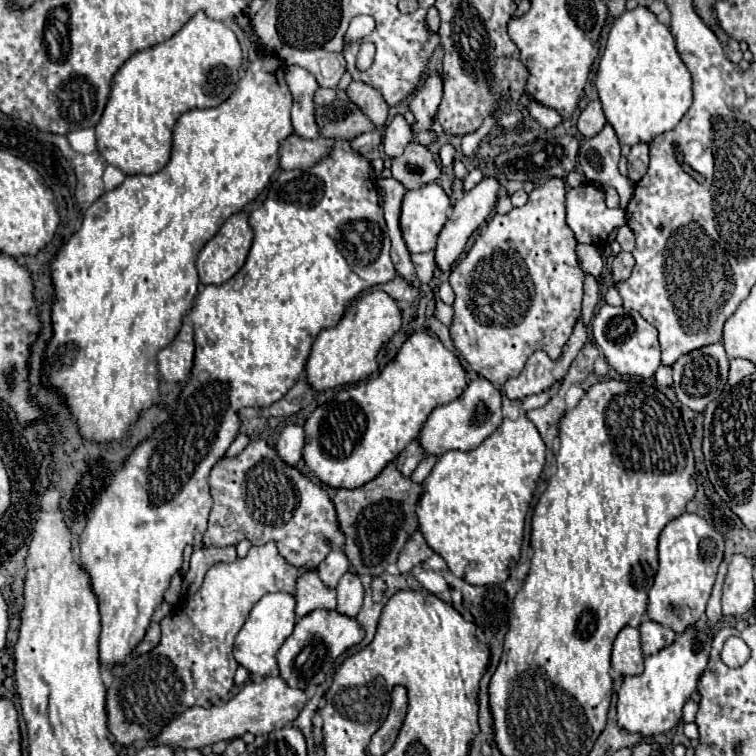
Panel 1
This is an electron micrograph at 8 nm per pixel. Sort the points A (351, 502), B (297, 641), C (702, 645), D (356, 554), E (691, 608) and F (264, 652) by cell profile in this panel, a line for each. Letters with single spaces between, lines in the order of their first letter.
A D
B
C
E
F

